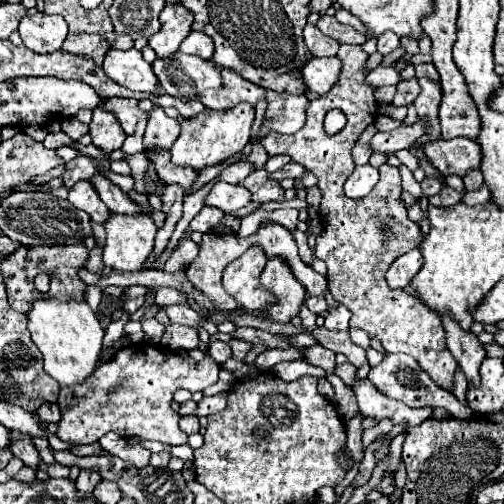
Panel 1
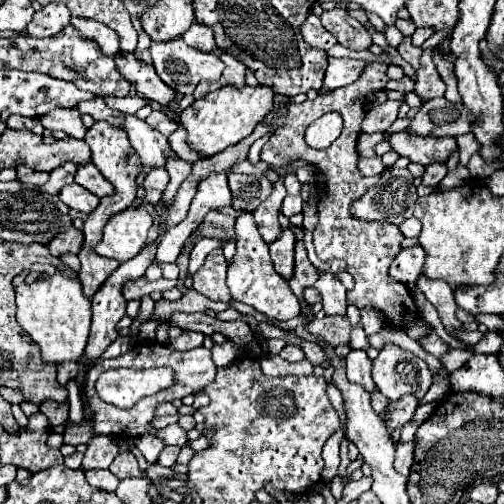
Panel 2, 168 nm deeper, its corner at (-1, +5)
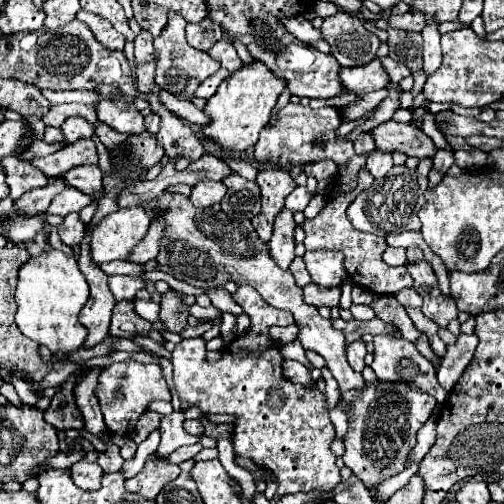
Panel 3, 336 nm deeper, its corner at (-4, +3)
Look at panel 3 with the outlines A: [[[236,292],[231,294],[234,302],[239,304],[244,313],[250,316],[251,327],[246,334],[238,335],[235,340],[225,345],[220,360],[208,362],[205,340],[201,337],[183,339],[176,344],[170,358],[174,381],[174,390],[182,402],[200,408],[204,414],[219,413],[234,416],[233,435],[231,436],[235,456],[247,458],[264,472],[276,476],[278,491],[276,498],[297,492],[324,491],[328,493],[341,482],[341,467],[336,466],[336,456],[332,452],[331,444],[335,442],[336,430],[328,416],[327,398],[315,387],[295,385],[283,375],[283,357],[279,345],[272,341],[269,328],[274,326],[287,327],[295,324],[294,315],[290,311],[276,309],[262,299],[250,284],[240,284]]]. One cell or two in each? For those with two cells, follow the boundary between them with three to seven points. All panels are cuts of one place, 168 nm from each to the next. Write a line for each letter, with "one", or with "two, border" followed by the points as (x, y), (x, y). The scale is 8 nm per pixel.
A: one

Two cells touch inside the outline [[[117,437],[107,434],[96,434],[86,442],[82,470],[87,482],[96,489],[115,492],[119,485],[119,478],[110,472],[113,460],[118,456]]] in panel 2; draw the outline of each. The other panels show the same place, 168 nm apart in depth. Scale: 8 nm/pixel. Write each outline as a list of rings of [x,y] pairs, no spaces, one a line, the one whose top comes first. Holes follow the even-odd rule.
[[[96,434],[86,442],[87,449],[84,452],[82,462],[83,469],[110,468],[111,463],[119,454],[117,437],[107,434]]]
[[[109,468],[102,469],[83,469],[82,470],[87,482],[96,489],[115,492],[119,485],[119,478],[110,472]]]

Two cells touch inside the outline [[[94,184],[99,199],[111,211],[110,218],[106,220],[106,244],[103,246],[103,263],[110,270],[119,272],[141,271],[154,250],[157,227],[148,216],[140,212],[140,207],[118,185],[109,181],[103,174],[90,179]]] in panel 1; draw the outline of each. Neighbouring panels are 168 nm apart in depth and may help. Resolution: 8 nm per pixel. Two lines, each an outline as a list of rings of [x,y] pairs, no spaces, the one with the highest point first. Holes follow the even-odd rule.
[[[103,174],[90,179],[94,184],[99,199],[103,201],[111,213],[124,215],[138,215],[140,207],[118,185],[109,181]]]
[[[111,213],[104,224],[106,244],[103,246],[103,263],[110,270],[119,272],[141,271],[154,250],[157,227],[148,214],[124,215]]]

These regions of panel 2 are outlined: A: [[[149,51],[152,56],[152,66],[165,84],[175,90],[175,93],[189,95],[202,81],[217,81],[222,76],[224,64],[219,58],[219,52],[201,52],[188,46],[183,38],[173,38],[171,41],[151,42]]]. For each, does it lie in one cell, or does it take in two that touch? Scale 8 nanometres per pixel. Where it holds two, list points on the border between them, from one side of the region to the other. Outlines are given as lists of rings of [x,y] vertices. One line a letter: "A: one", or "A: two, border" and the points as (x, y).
A: one

